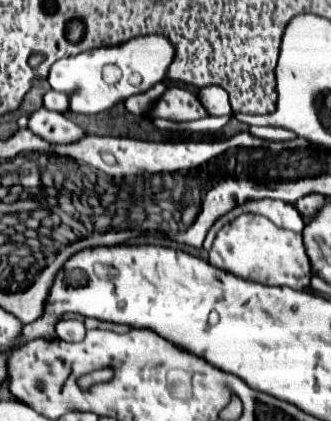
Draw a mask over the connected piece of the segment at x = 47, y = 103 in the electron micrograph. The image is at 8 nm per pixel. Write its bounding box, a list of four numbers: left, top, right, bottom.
[44,91,70,113]

